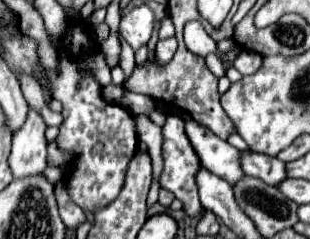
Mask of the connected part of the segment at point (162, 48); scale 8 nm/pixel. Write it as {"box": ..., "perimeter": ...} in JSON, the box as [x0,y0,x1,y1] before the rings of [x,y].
{"box":[156,37,177,67],"perimeter":[[[175,37],[165,39],[165,41],[159,41],[156,44],[156,56],[157,61],[159,61],[159,67],[165,67],[171,61],[171,57],[175,55],[176,50],[177,39]]]}

